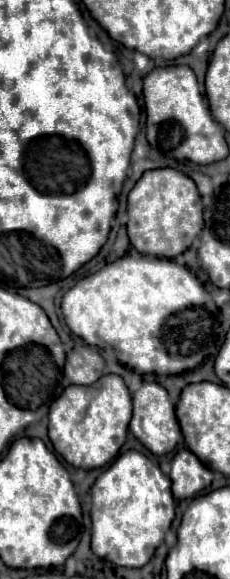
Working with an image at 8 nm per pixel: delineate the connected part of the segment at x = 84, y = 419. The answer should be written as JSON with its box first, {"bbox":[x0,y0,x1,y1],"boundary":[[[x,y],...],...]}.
{"bbox":[48,374,132,470],"boundary":[[[106,374],[88,386],[68,386],[49,407],[48,436],[54,450],[72,466],[92,470],[116,458],[128,432],[132,398],[118,374]]]}

